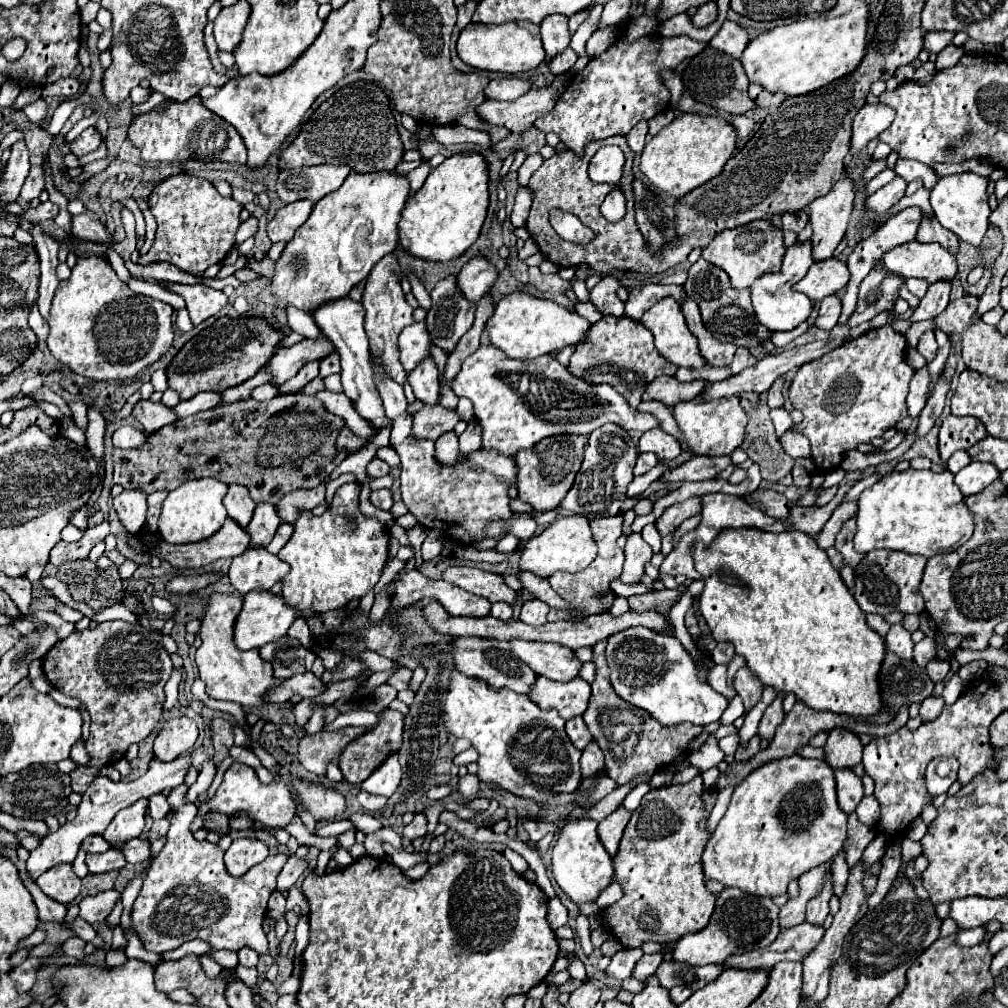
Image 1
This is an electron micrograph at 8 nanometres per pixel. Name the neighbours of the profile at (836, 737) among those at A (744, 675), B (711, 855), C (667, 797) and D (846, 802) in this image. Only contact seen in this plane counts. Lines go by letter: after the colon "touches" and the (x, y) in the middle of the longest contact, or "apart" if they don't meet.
A: apart
B: touches (829, 765)
C: apart
D: touches (843, 768)

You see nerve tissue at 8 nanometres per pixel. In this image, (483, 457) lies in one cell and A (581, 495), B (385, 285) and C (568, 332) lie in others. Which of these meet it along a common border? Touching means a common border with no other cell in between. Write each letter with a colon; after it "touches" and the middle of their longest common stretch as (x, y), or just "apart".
A: apart
B: touches (386, 369)
C: apart

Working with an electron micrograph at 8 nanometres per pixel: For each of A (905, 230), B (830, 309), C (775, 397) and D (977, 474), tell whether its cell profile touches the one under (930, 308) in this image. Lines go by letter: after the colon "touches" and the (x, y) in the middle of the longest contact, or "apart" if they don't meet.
A: apart
B: apart
C: apart
D: apart

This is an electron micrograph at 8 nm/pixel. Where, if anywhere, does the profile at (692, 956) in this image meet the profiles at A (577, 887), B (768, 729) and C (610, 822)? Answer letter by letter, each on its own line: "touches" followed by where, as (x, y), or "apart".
A: apart
B: apart
C: apart

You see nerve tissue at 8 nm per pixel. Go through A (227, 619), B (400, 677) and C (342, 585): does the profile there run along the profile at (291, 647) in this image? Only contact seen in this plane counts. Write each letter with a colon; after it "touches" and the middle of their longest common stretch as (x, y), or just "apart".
A: touches (271, 663)
B: apart
C: apart

